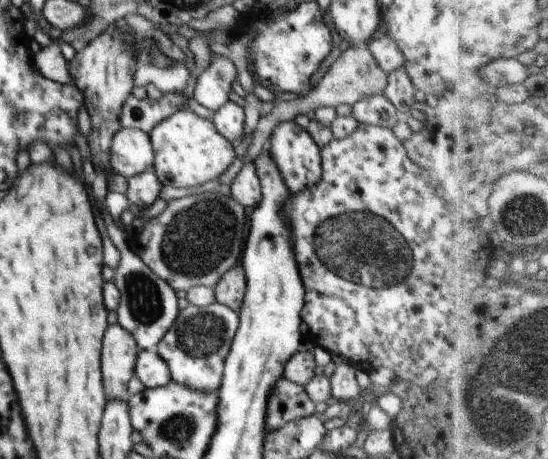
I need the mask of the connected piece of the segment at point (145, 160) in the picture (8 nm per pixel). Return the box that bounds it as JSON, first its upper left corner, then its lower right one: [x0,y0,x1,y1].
[111,128,155,179]

